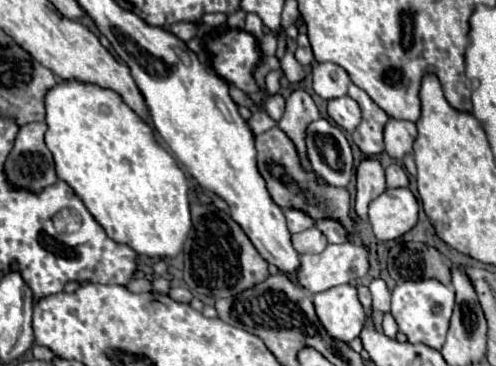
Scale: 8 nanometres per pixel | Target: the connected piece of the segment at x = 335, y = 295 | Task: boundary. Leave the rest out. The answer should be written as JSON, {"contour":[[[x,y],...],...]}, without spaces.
{"contour":[[[353,284],[335,286],[331,290],[313,296],[317,318],[331,338],[341,342],[351,342],[359,336],[365,324],[365,310],[357,298]]]}

